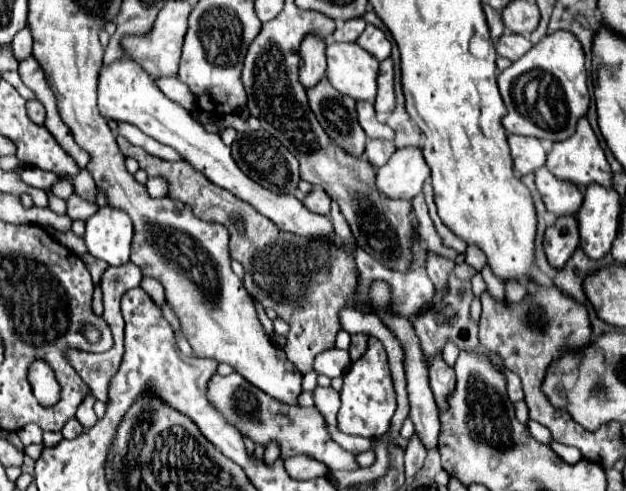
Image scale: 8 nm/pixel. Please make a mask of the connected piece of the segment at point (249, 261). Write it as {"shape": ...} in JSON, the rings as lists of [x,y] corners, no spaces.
{"shape":[[[122,136],[116,140],[122,154],[136,158],[148,176],[160,174],[170,182],[168,196],[188,204],[196,218],[224,224],[230,230],[230,256],[244,266],[244,288],[264,308],[276,310],[278,316],[290,324],[284,352],[302,374],[310,372],[314,356],[334,346],[336,332],[340,330],[338,312],[346,306],[348,294],[356,288],[356,264],[350,254],[346,254],[338,244],[338,254],[330,256],[328,250],[324,250],[324,246],[316,246],[316,242],[304,242],[294,234],[280,232],[272,220],[258,214],[258,210],[236,198],[232,192],[214,186],[204,174],[184,160],[168,162],[154,158],[146,154],[146,150],[132,146]]]}

